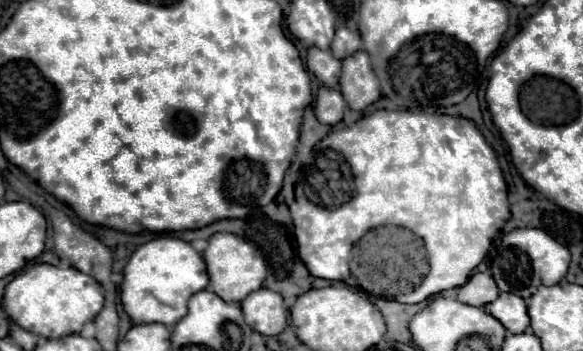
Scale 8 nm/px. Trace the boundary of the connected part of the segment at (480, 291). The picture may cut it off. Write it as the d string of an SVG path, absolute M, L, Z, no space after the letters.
M484 272L472 274L472 278L458 288L458 300L470 306L486 306L498 298L498 286L494 278Z

